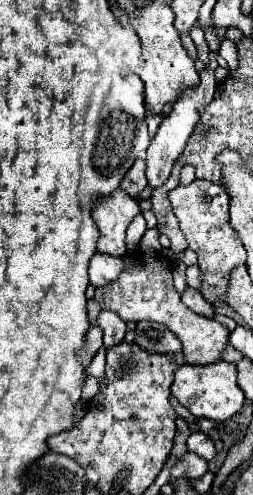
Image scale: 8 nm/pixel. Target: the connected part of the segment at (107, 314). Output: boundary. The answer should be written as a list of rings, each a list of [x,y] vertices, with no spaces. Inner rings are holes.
[[[103,310],[97,318],[97,324],[103,330],[103,344],[105,348],[111,348],[119,342],[123,342],[125,332],[127,332],[127,324],[119,318],[119,314],[111,312],[111,310]]]

